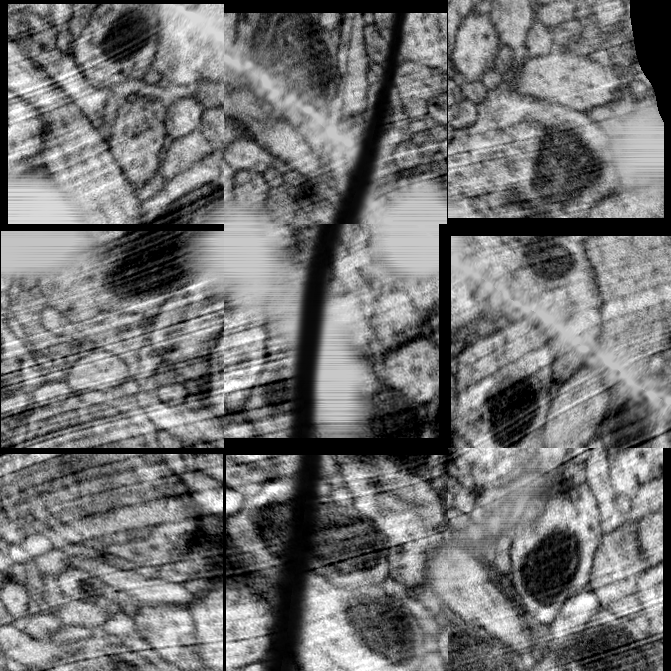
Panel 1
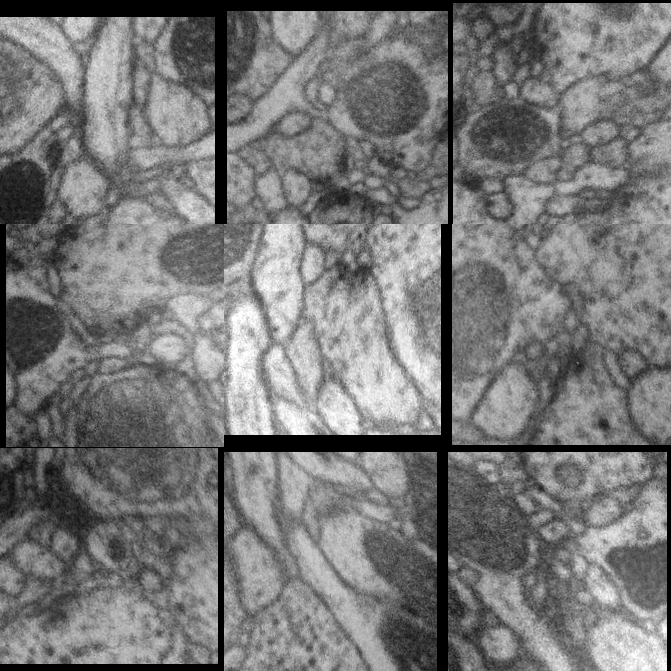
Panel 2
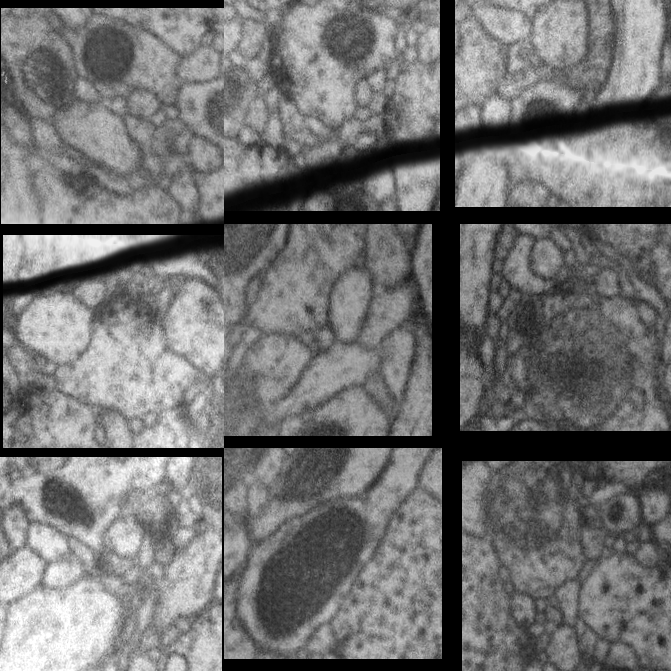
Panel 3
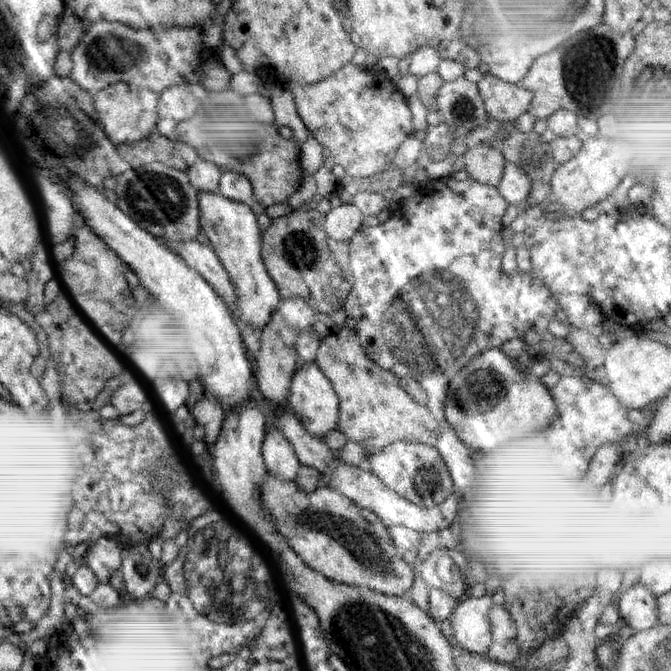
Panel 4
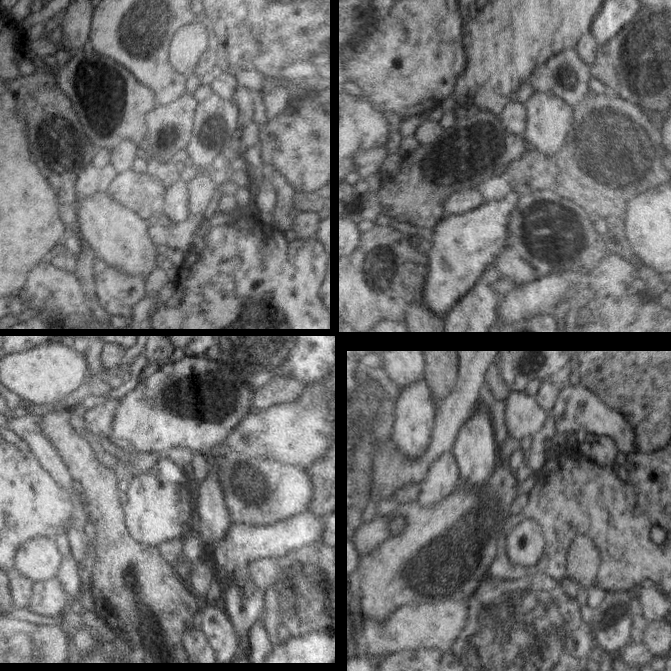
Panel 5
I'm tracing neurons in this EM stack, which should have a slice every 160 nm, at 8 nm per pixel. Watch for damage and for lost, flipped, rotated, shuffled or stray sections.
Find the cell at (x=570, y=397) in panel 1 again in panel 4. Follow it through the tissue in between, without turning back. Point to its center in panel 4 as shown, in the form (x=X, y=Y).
(x=642, y=372)

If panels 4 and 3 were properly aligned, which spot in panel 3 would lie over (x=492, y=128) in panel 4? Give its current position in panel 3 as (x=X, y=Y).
(x=205, y=107)

